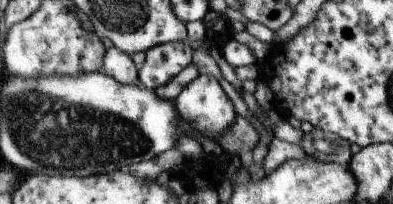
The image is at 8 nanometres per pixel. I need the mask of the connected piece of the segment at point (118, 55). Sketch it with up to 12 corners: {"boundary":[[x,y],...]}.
{"boundary":[[116,46],[106,49],[103,72],[122,85],[136,85],[139,69]]}

